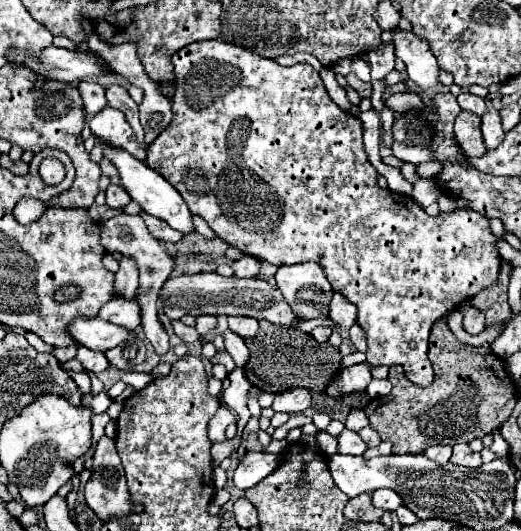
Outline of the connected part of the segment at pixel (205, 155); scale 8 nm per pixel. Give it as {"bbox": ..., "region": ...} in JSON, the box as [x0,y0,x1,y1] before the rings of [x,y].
{"bbox":[147,40,501,386],"region":[[[205,40],[195,42],[171,56],[171,62],[175,66],[175,96],[173,96],[173,120],[167,126],[163,134],[155,138],[153,144],[147,148],[147,164],[163,174],[183,196],[187,202],[191,214],[201,216],[209,228],[229,246],[251,254],[255,258],[261,258],[265,262],[271,262],[275,266],[283,264],[297,264],[297,262],[317,262],[327,280],[331,282],[333,290],[343,294],[351,304],[357,306],[357,324],[367,334],[367,364],[385,364],[393,366],[399,364],[405,370],[405,376],[415,386],[429,386],[433,382],[433,366],[427,358],[427,340],[431,326],[435,320],[447,316],[451,310],[455,310],[463,300],[475,296],[485,286],[491,286],[497,282],[501,256],[495,250],[497,238],[493,236],[489,228],[489,220],[475,210],[455,210],[455,212],[440,212],[435,218],[429,216],[417,202],[413,202],[411,196],[393,194],[387,188],[381,188],[377,184],[377,170],[369,162],[365,148],[363,148],[363,124],[357,116],[347,114],[341,110],[331,96],[327,94],[323,80],[319,72],[315,72],[309,64],[295,64],[291,68],[279,66],[275,60],[259,56],[255,52],[243,50],[241,46],[223,42],[223,40]]]}

